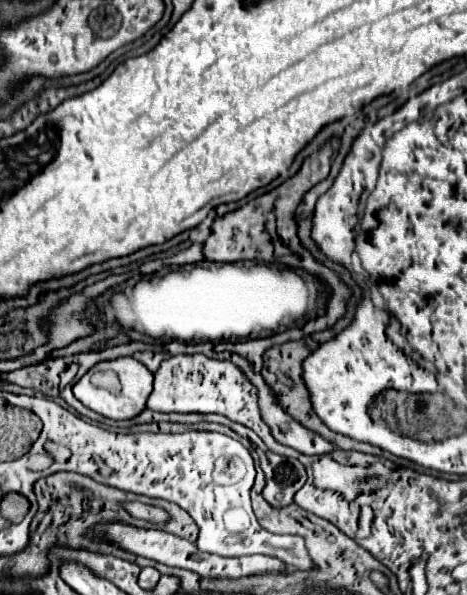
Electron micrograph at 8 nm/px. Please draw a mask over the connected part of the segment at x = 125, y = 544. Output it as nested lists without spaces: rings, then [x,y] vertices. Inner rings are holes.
[[[107,524],[105,528],[105,538],[119,544],[121,548],[163,562],[167,566],[177,566],[177,568],[187,568],[197,572],[199,576],[211,576],[211,578],[241,578],[241,576],[251,576],[251,574],[261,574],[261,572],[271,572],[271,570],[283,570],[287,568],[281,560],[273,558],[273,556],[263,556],[263,554],[253,554],[253,556],[241,556],[241,558],[223,558],[217,554],[207,554],[197,550],[197,546],[189,540],[177,538],[169,532],[163,530],[141,530],[141,528],[129,528],[127,524]]]

